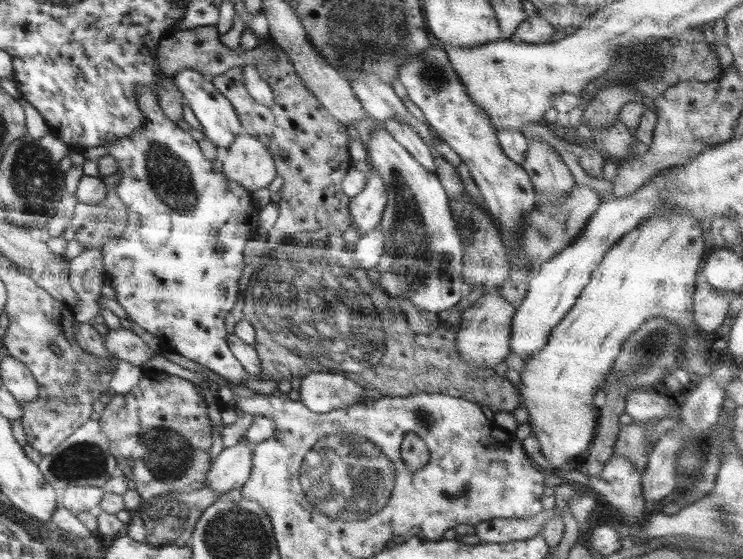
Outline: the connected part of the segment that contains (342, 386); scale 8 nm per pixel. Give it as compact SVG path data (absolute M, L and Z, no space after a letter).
M311 372L301 378L299 388L300 400L311 410L319 413L330 412L336 409L345 409L349 406L356 406L369 399L366 395L366 388L354 380L346 378L340 373L331 372Z

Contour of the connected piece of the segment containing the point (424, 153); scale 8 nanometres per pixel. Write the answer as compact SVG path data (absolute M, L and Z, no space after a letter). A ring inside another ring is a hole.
M386 119L384 127L428 172L436 172L431 150L413 126L396 119Z

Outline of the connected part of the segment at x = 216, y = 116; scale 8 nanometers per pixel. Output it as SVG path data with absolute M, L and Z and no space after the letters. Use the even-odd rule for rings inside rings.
M185 68L177 72L174 76L174 84L182 94L184 103L196 115L199 123L203 126L206 138L210 139L216 147L227 149L232 141L240 134L244 133L243 126L237 116L236 109L213 85L212 79L202 72Z

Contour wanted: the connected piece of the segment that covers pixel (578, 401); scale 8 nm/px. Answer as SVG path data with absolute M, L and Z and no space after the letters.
M656 213L637 224L626 236L612 245L602 257L590 282L582 289L576 304L566 316L552 329L547 345L525 361L524 371L520 373L522 381L517 386L522 402L526 404L530 425L530 435L534 435L540 445L544 458L552 468L566 468L582 459L592 444L597 418L593 412L593 400L597 386L606 378L616 356L621 351L625 338L640 328L649 318L659 316L671 320L689 333L683 348L685 356L680 367L688 367L693 372L692 380L698 381L710 375L705 365L710 347L696 338L699 332L693 319L693 296L700 268L704 262L704 232L701 220L686 213Z

